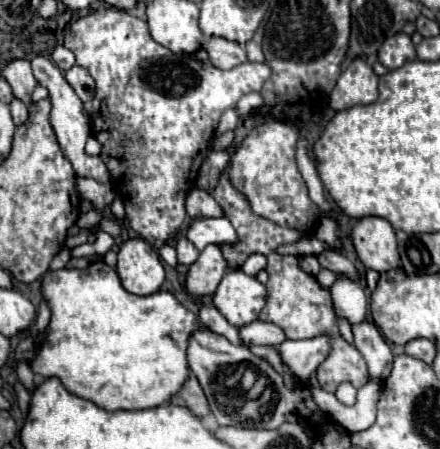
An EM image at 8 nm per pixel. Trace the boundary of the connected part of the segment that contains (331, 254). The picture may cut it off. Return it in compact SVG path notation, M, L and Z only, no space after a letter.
M325 250L325 252L321 252L321 254L317 256L317 260L319 260L319 264L321 264L323 268L327 268L327 270L331 270L331 272L335 272L335 274L343 274L343 276L347 276L347 278L353 280L353 282L359 282L359 272L357 272L357 268L355 268L353 262L351 262L349 258L345 258L343 254L339 254L339 252L335 252L335 250Z

